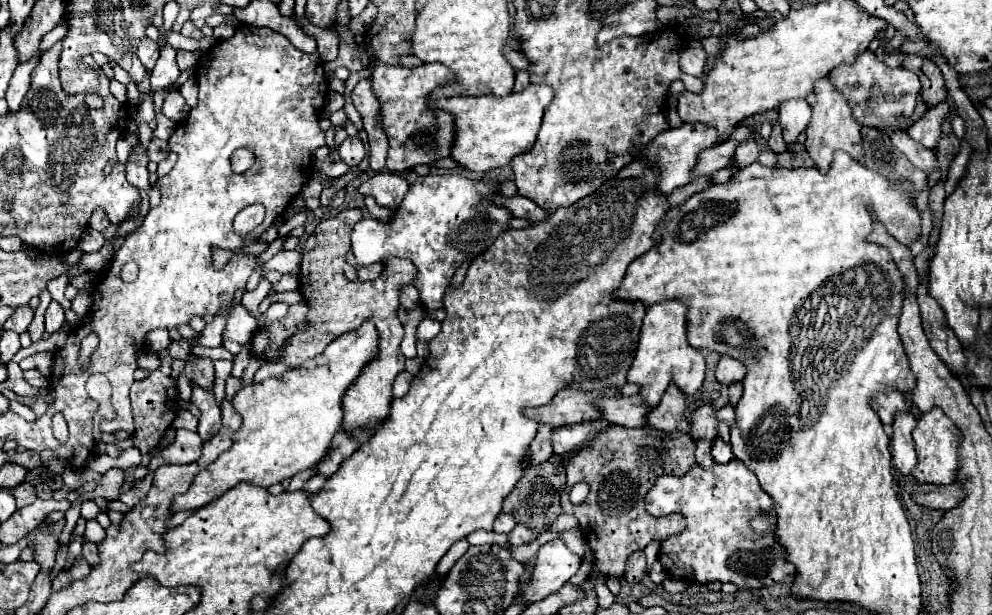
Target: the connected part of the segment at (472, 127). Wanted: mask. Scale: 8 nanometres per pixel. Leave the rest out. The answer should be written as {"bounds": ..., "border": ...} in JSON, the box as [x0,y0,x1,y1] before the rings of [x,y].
{"bounds":[432,84,554,172],"border":[[[530,84],[522,92],[512,92],[504,98],[498,98],[494,94],[452,96],[432,102],[432,106],[438,110],[446,110],[454,116],[456,136],[452,142],[450,158],[466,170],[488,172],[510,164],[514,156],[524,154],[534,146],[542,122],[542,112],[548,102],[552,102],[552,98],[554,92],[550,86]]]}

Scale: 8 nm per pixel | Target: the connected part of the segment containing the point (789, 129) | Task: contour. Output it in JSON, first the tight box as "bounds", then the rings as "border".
{"bounds":[778,100,810,146],"border":[[[788,100],[780,104],[778,108],[778,124],[782,126],[782,136],[786,146],[796,144],[800,132],[808,126],[810,122],[810,104],[806,100]]]}

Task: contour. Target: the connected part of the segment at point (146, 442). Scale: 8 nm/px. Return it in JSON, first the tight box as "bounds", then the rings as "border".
{"bounds":[132,350,178,454],"border":[[[168,350],[158,352],[160,356],[160,368],[154,372],[148,372],[148,376],[140,382],[132,384],[132,414],[134,414],[134,446],[142,452],[148,454],[152,448],[158,446],[166,430],[172,426],[176,412],[178,412],[178,390],[176,390],[176,380],[172,378],[172,356]]]}

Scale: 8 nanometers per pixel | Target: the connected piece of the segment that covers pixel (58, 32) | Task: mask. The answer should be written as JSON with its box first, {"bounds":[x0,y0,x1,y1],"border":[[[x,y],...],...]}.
{"bounds":[39,22,68,56],"border":[[[61,22],[52,31],[47,33],[40,43],[39,56],[50,49],[56,42],[60,41],[65,36],[67,31],[68,26],[65,22]]]}

